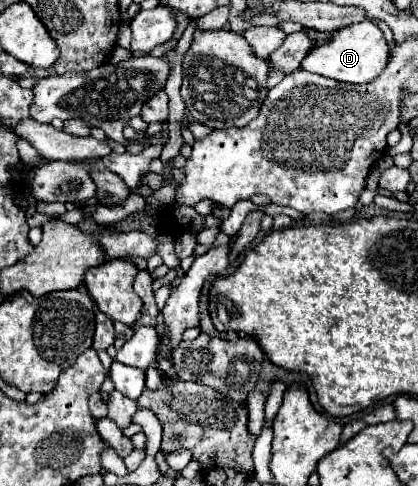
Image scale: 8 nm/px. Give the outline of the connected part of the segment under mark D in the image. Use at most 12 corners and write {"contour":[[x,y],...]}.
{"contour":[[371,20],[337,30],[301,68],[337,82],[369,84],[389,46]]}

